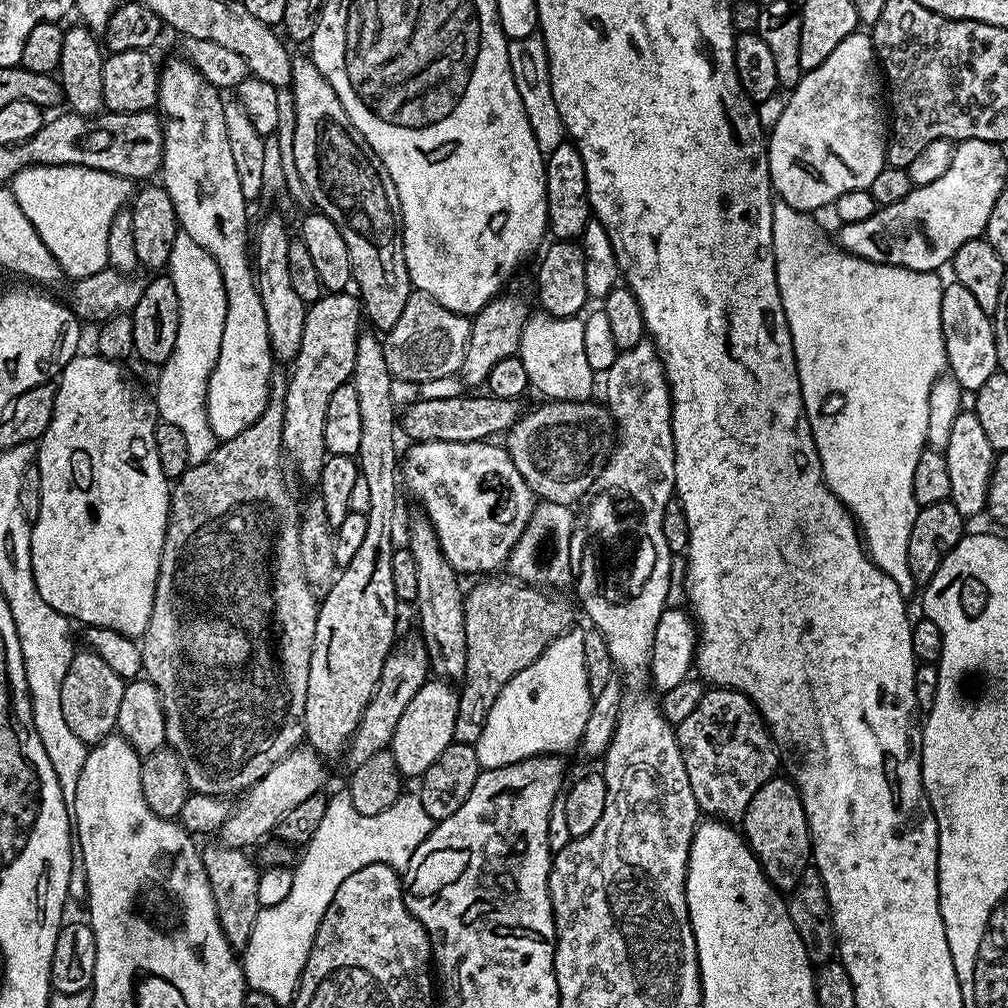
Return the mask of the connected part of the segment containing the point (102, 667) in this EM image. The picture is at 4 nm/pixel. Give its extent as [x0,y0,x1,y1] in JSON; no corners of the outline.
[62,650,125,746]

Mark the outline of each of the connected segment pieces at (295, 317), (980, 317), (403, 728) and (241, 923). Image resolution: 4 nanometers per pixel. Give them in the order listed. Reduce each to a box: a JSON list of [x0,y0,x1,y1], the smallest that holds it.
[[254,216,309,361],[942,282,998,394],[390,678,460,778],[200,842,261,950]]

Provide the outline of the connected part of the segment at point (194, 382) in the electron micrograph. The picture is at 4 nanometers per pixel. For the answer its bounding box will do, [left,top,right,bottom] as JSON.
[154,231,228,465]

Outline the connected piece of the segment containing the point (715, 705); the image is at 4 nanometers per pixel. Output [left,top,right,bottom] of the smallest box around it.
[674,687,778,822]

